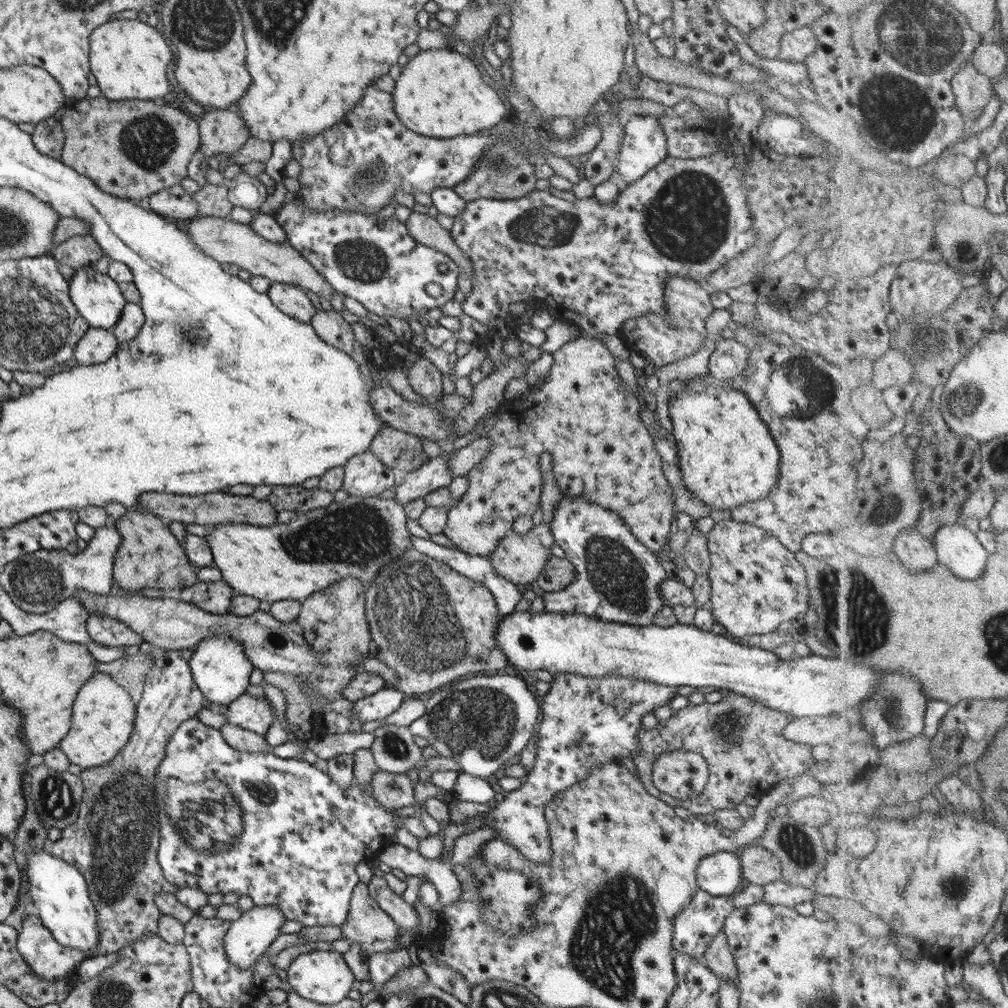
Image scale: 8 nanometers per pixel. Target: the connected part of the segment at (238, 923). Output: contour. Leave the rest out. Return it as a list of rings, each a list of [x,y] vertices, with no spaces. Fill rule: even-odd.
[[[273,905],[255,906],[230,922],[224,936],[224,953],[233,967],[249,968],[280,934],[286,918]]]

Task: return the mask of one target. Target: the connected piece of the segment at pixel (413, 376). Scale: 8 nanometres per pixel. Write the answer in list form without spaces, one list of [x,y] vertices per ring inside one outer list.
[[[418,355],[418,359],[406,368],[407,380],[417,394],[430,400],[444,396],[442,392],[442,375],[430,361]]]

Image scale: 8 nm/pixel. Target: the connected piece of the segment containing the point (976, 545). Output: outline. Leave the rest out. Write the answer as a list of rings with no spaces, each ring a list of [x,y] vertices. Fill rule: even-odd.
[[[958,523],[943,525],[933,541],[938,561],[963,580],[977,580],[985,574],[990,554],[979,542],[977,534]]]

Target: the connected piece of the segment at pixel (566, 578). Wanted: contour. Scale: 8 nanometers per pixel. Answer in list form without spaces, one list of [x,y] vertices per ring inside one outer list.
[[[550,556],[534,582],[545,593],[553,593],[565,588],[575,576],[574,567],[566,559]]]

